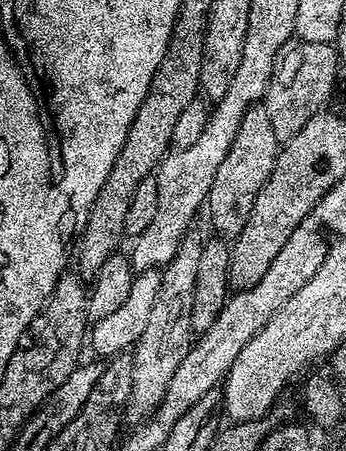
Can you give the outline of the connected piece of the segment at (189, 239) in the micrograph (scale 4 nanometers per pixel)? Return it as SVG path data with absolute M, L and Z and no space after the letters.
M187 234L176 256L172 256L172 260L161 267L162 279L160 292L156 295L156 304L152 307L140 340L132 347L132 388L124 411L127 423L141 424L153 414L160 400L164 400L164 392L168 384L172 384L172 376L176 376L180 360L184 360L184 356L190 351L192 296L196 292L196 268L202 248L202 242L196 234Z

